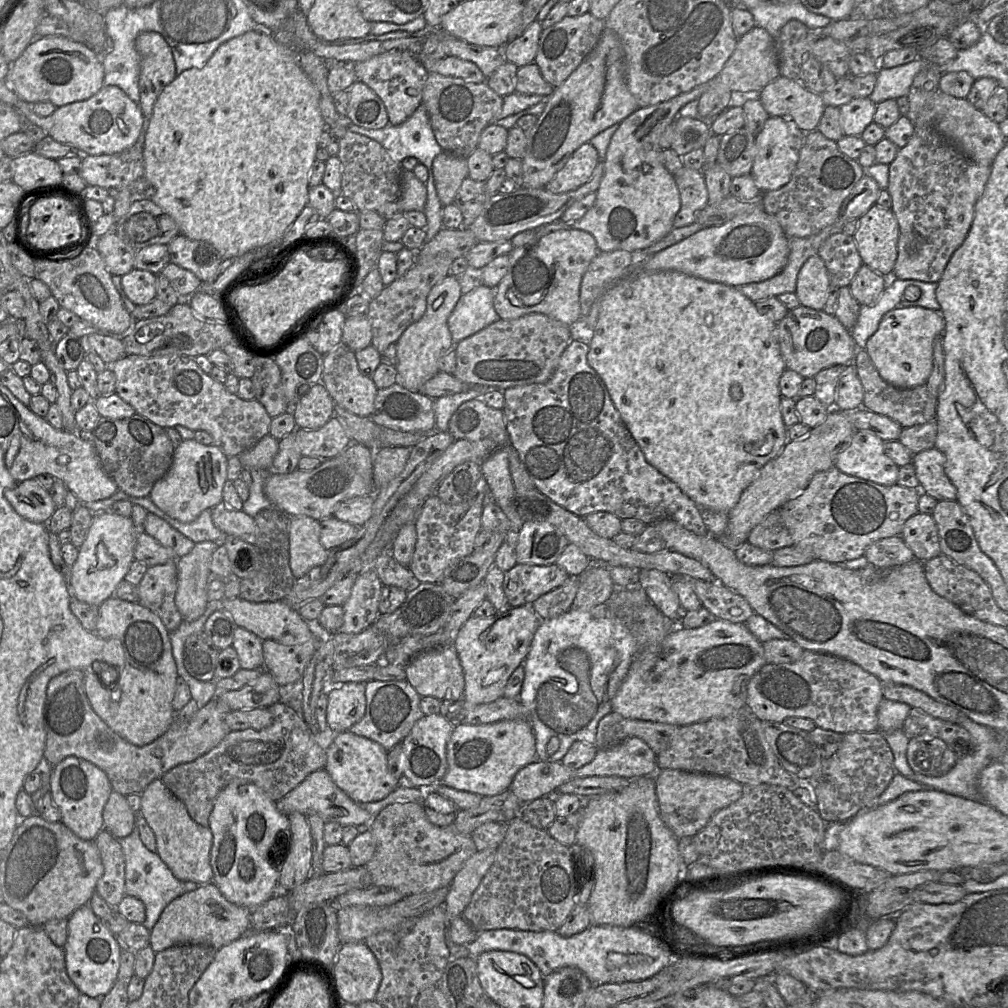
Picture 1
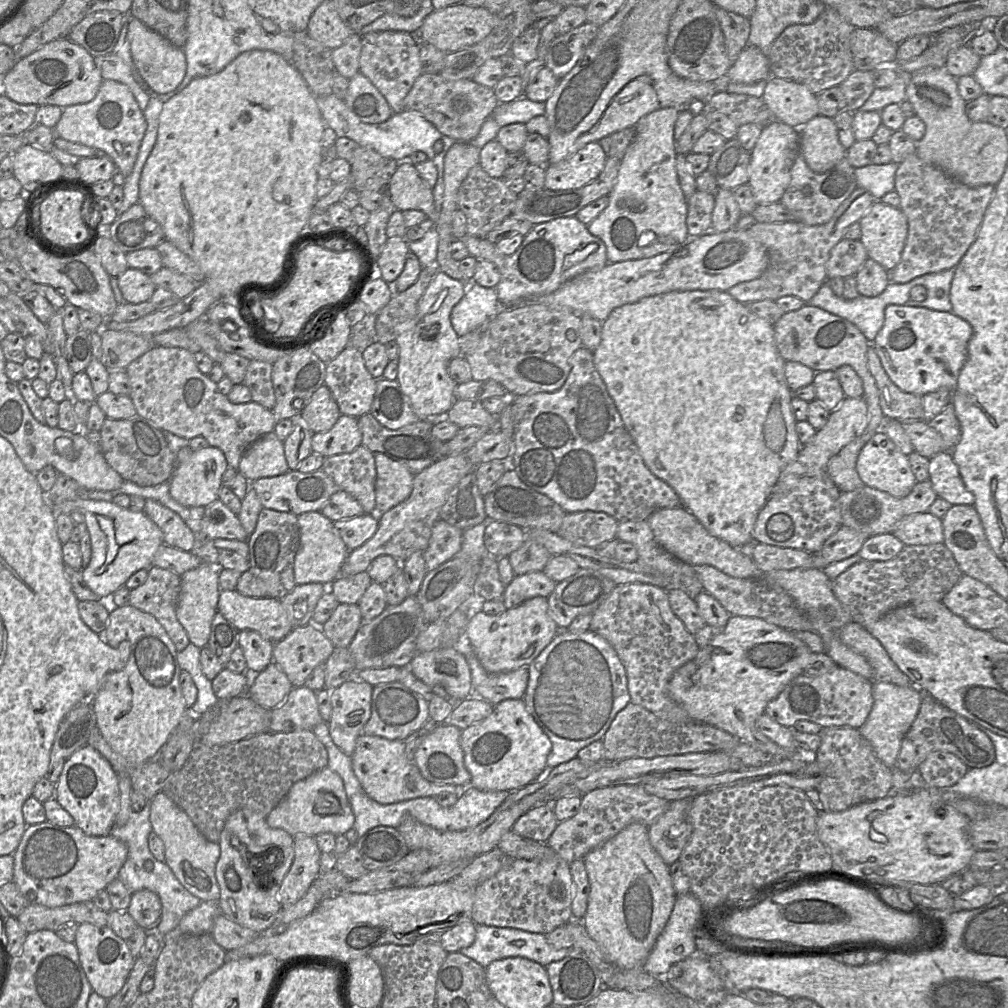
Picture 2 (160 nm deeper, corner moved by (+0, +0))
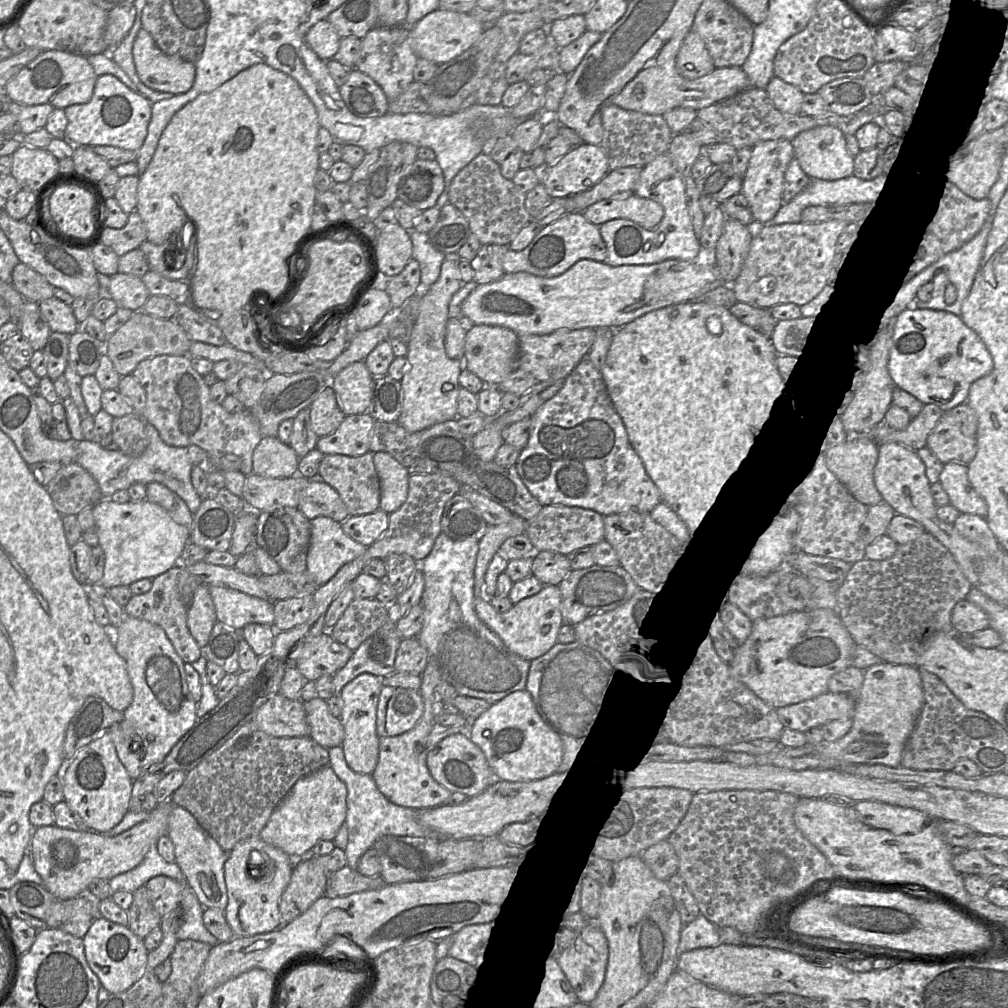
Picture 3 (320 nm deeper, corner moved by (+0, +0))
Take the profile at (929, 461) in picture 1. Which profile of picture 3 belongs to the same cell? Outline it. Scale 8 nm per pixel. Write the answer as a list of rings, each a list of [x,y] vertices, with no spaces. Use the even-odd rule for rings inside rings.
[[[958,462],[944,464],[939,483],[948,494],[949,504],[960,513],[975,514],[986,518],[987,503],[971,485],[967,465]]]

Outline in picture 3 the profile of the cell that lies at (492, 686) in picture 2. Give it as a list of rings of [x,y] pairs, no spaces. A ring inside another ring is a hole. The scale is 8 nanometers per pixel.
[[[441,533],[435,540],[434,546],[429,555],[420,563],[420,569],[423,572],[425,580],[425,588],[422,595],[421,603],[424,607],[423,612],[423,626],[420,633],[416,636],[420,643],[426,648],[430,659],[434,659],[439,667],[441,679],[451,684],[460,695],[471,696],[485,699],[492,704],[505,698],[509,694],[526,689],[528,680],[530,661],[526,660],[515,653],[511,652],[500,639],[487,625],[485,625],[477,616],[475,611],[475,597],[474,597],[474,572],[476,567],[476,558],[478,554],[479,541],[475,539],[468,539],[463,541],[456,541],[449,538],[444,533]]]

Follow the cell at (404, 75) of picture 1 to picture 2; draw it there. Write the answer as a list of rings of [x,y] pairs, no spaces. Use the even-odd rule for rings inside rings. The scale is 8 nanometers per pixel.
[[[398,31],[369,32],[362,35],[359,73],[367,77],[390,105],[393,113],[403,111],[403,100],[422,74],[420,40],[416,34]]]

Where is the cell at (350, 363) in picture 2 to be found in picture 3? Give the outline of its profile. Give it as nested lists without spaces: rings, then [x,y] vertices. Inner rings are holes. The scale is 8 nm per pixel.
[[[356,361],[330,379],[339,404],[345,415],[369,411],[374,392],[374,376],[364,361]]]

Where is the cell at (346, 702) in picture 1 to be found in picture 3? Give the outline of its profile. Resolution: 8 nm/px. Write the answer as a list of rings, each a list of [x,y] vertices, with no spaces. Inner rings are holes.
[[[362,673],[344,686],[340,721],[344,727],[342,748],[348,766],[360,774],[372,775],[379,759],[379,736],[376,730],[377,706],[383,687],[382,677]]]

